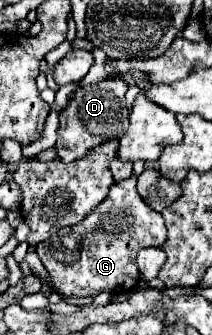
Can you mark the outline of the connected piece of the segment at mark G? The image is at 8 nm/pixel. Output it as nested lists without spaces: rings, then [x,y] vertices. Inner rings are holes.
[[[136,176],[116,182],[108,200],[72,228],[60,228],[54,236],[36,246],[36,254],[52,276],[62,296],[96,296],[100,292],[122,294],[140,284],[136,254],[144,246],[164,244],[166,226],[162,214],[154,212],[136,192]]]

